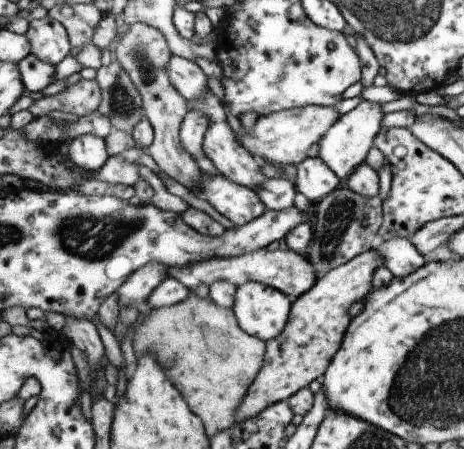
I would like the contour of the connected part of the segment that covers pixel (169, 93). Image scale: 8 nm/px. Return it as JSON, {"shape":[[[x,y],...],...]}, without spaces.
{"shape":[[[136,23],[125,28],[124,34],[120,36],[111,51],[112,58],[118,59],[118,63],[126,69],[132,82],[140,91],[147,120],[153,127],[155,138],[147,147],[146,153],[153,158],[164,174],[183,186],[192,187],[194,181],[202,181],[204,179],[202,169],[195,158],[184,149],[181,141],[181,128],[189,112],[186,105],[187,99],[179,93],[172,83],[172,77],[168,75],[168,63],[173,54],[166,35],[161,33],[160,29],[146,23]]]}

